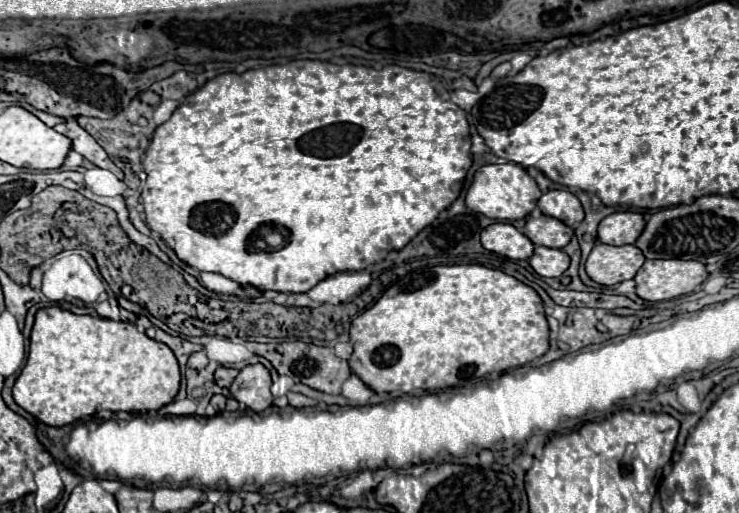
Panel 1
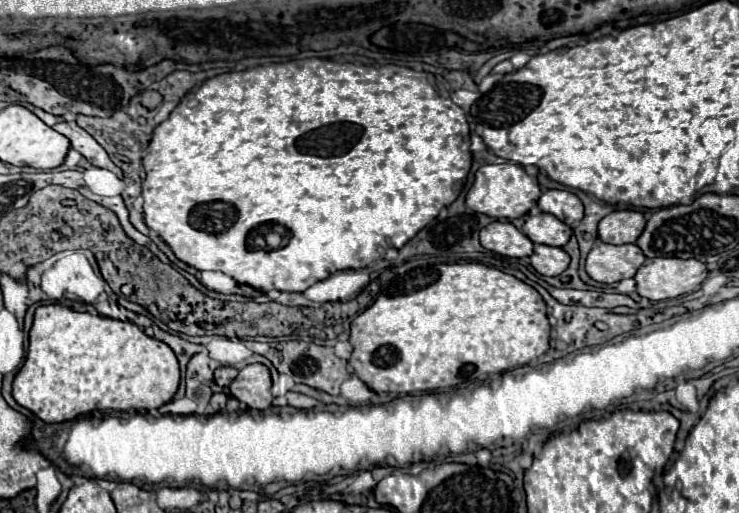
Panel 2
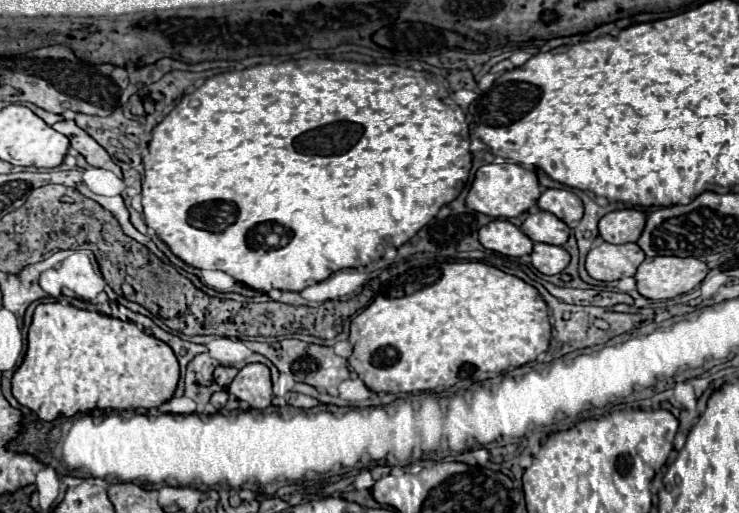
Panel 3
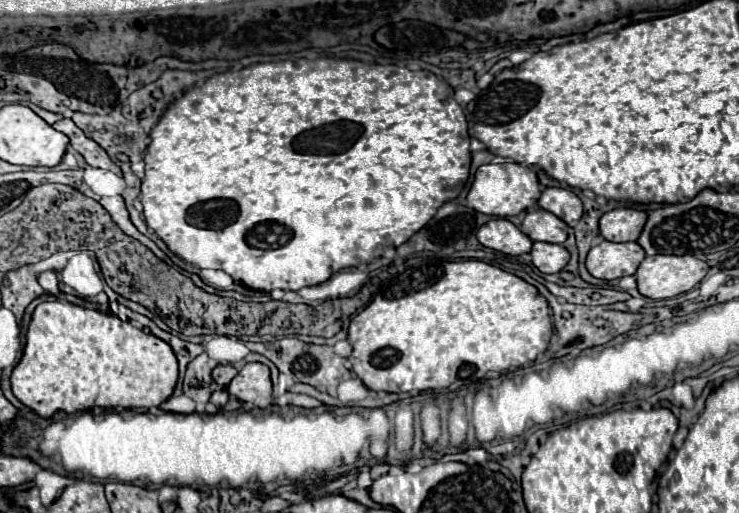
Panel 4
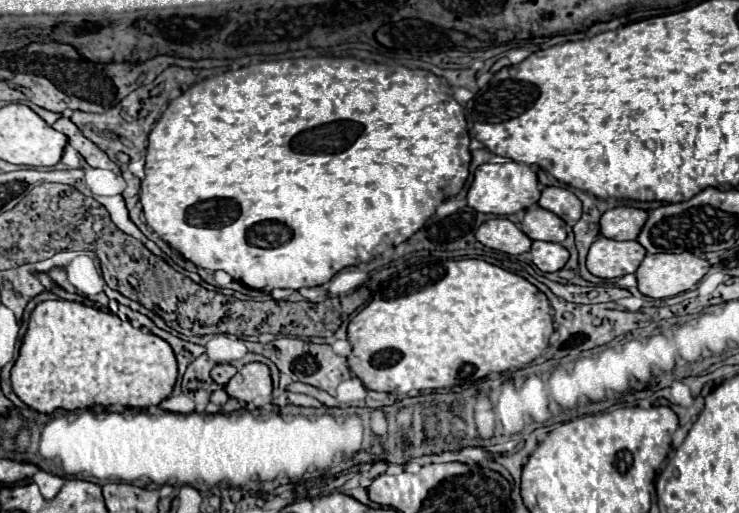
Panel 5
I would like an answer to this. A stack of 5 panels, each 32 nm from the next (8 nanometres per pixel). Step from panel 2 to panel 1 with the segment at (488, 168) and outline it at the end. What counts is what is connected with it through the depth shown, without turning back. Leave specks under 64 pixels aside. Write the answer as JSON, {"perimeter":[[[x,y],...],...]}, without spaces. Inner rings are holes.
{"perimeter":[[[514,162],[486,164],[480,170],[476,170],[476,174],[474,174],[474,180],[466,194],[466,206],[492,220],[514,222],[514,220],[526,218],[536,208],[536,202],[540,196],[542,196],[542,192],[536,186],[534,178],[520,164],[514,164]]]}

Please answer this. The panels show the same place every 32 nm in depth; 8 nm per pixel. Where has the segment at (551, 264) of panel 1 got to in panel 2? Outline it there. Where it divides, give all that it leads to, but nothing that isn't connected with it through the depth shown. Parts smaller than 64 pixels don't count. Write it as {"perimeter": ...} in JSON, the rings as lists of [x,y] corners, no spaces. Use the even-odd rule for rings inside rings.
{"perimeter":[[[536,244],[534,254],[530,256],[530,264],[542,276],[560,276],[568,268],[570,256],[562,248]]]}

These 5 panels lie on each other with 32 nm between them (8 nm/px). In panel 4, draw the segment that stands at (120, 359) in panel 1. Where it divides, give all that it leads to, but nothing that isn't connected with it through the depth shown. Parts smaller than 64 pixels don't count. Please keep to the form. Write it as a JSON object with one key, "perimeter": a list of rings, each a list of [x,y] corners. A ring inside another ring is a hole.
{"perimeter":[[[62,300],[38,304],[28,326],[22,360],[12,370],[14,396],[42,418],[52,418],[56,412],[86,412],[94,406],[152,408],[166,402],[178,382],[178,360],[172,348],[154,334],[144,334],[130,322],[122,322],[117,313],[80,308]]]}

